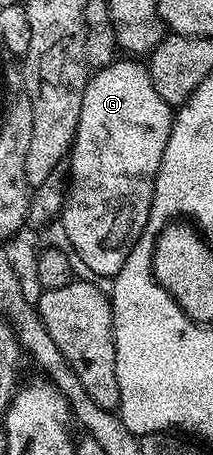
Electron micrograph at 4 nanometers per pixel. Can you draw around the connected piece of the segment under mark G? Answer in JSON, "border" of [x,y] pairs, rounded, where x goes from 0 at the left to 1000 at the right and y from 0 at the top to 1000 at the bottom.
{"border":[[[540,132],[516,145],[498,145],[484,154],[427,160],[404,182],[404,200],[394,202],[394,220],[376,237],[376,273],[366,288],[347,301],[347,316],[319,341],[319,415],[310,422],[310,444],[291,451],[282,473],[282,490],[291,488],[291,505],[310,512],[310,532],[338,545],[357,545],[357,554],[376,554],[376,571],[394,571],[413,580],[413,589],[432,589],[432,598],[465,613],[531,613],[540,602],[563,598],[563,589],[582,589],[582,571],[601,563],[620,543],[629,543],[629,525],[653,523],[676,510],[676,501],[704,481],[704,459],[714,457],[714,431],[723,429],[723,407],[732,404],[732,387],[751,378],[751,356],[770,352],[770,325],[789,316],[789,299],[808,290],[808,273],[817,270],[822,244],[751,211],[751,202],[732,202],[732,193],[704,174],[704,156],[681,143],[643,145],[643,134],[592,132],[610,136],[573,136]]]}

